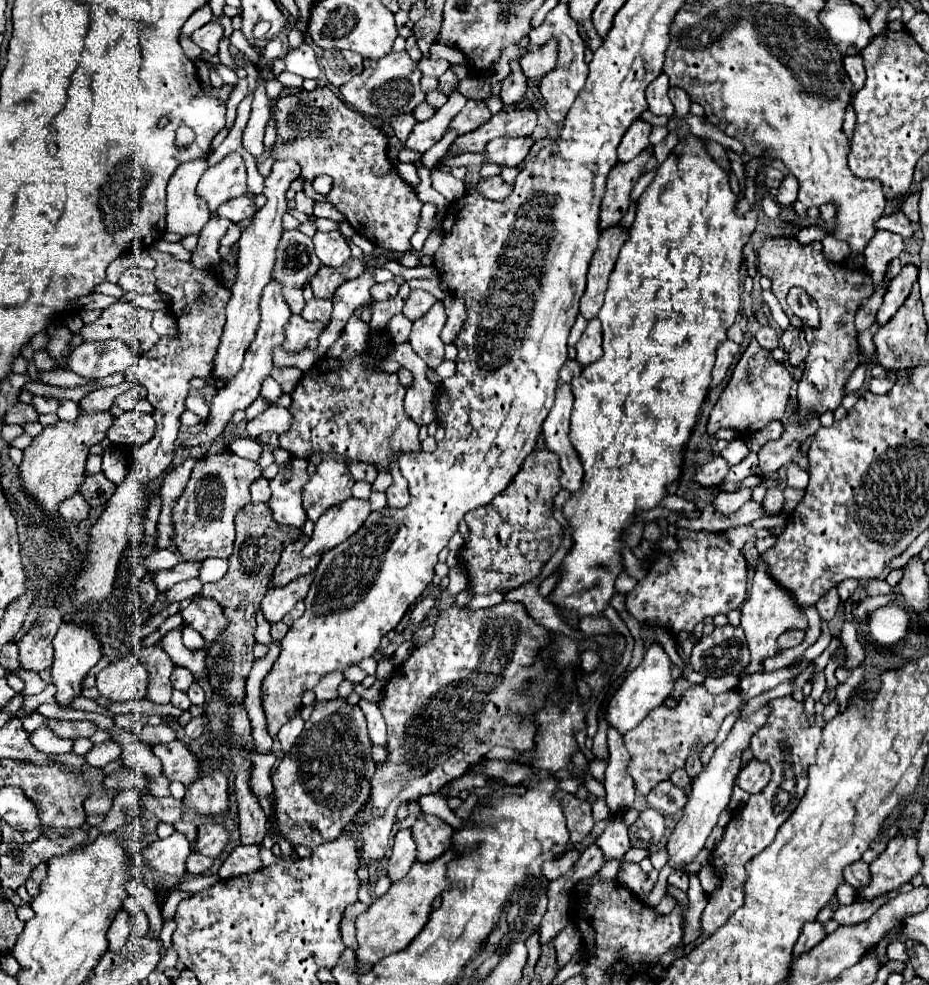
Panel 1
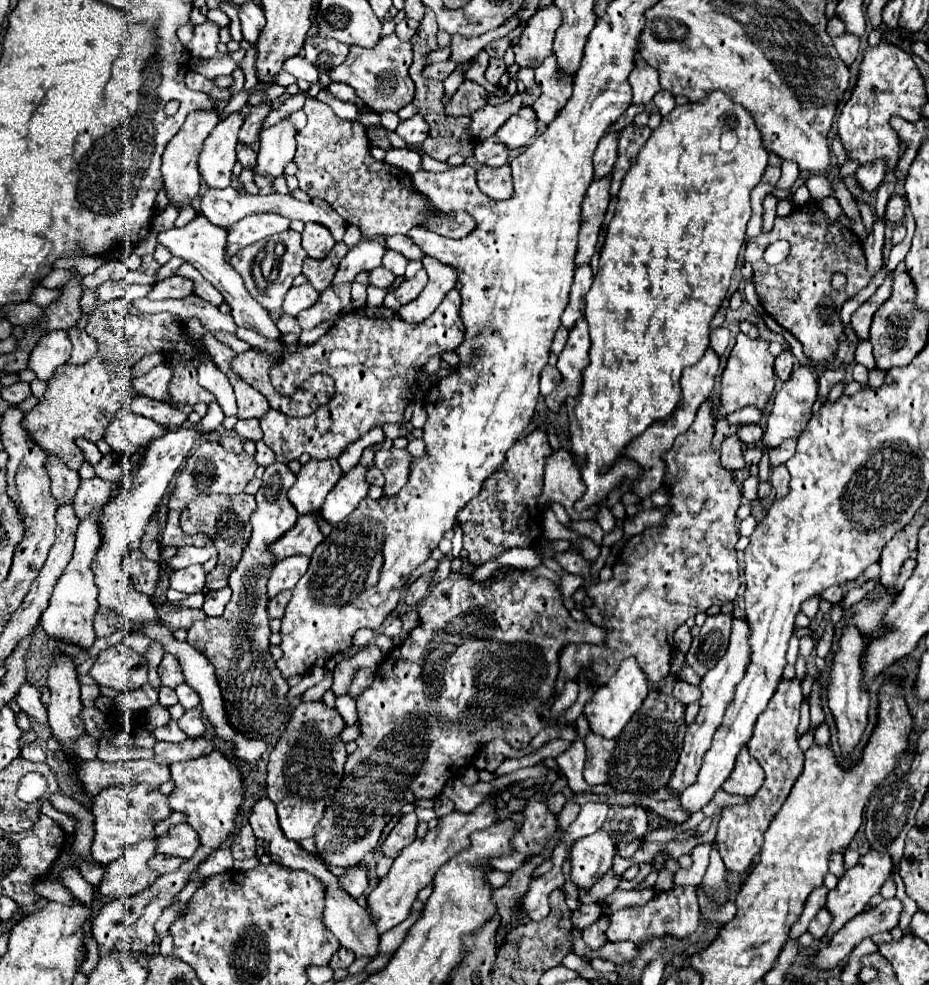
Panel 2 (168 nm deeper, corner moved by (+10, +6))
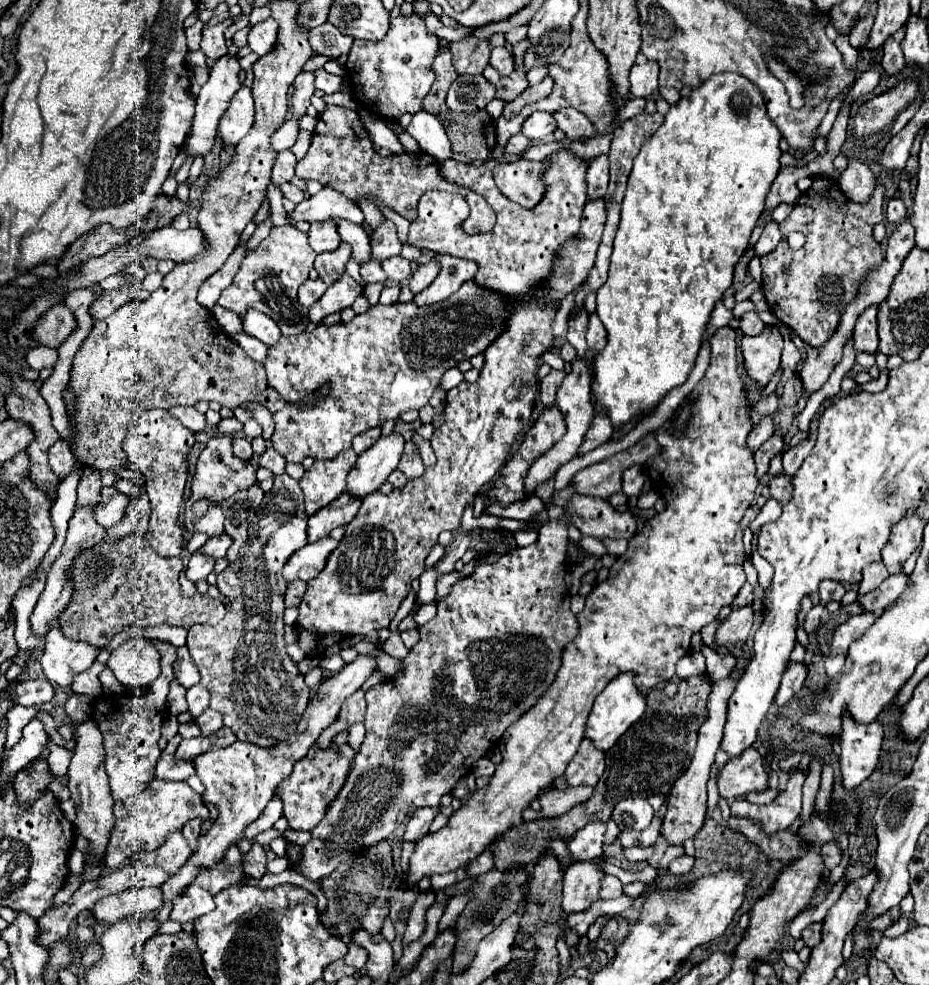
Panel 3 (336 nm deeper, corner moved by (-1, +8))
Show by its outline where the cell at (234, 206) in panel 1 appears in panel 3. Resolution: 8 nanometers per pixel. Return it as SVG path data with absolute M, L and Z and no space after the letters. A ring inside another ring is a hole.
M336 221L336 225L342 241L352 245L352 257L358 261L358 265L364 265L370 259L370 237L364 225L356 225L348 221Z

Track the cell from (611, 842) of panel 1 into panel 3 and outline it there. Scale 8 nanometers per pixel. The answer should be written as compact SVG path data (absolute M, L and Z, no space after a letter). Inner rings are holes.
M602 857L602 861L578 861L578 863L574 863L574 865L570 865L568 869L566 869L566 873L564 873L564 887L562 887L562 911L564 913L578 913L578 911L586 911L596 899L598 899L598 891L600 891L600 881L602 881L602 877L604 877L604 873L602 873L602 869L600 869L600 865L604 863L604 857Z

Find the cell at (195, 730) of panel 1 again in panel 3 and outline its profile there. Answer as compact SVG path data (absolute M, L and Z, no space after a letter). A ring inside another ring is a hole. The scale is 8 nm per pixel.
M206 709L198 719L196 719L202 735L212 735L222 727L222 715L214 709Z

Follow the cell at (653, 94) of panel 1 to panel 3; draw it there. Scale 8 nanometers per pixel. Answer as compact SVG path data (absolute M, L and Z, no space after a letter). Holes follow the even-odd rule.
M638 53L630 69L630 93L634 97L652 97L658 91L658 65Z

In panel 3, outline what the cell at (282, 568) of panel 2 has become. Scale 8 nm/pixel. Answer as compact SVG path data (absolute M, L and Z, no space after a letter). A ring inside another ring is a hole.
M324 537L320 541L308 543L306 547L298 549L288 563L284 565L284 577L288 583L300 579L300 581L310 581L314 579L326 565L330 553L338 547L338 541L332 537Z

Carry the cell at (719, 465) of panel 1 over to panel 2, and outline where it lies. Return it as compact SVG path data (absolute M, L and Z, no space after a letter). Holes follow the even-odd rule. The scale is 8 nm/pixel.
M731 435L725 439L723 449L721 449L721 467L725 469L743 469L745 461L741 455L741 441L737 435Z

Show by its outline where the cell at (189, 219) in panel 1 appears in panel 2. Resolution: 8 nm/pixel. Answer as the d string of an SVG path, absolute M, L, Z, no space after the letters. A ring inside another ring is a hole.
M197 111L197 113L189 115L189 119L183 123L181 131L169 141L169 145L167 145L167 149L165 149L163 157L161 157L163 159L161 173L163 173L163 183L165 183L167 199L177 209L191 205L197 199L197 195L199 195L201 175L197 171L197 157L201 153L203 141L209 137L209 133L215 129L217 123L219 123L217 111Z

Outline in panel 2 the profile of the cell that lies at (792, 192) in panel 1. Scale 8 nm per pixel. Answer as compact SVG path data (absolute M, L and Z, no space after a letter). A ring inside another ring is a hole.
M767 193L765 201L763 201L763 231L769 231L773 227L775 221L775 207L777 207L779 199L773 193Z

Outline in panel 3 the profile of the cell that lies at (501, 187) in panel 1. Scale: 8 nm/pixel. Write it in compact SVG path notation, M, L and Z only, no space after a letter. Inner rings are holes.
M518 159L512 163L498 163L494 171L494 181L498 189L514 203L532 209L540 203L546 193L546 185L542 181L548 165L544 161L526 161Z

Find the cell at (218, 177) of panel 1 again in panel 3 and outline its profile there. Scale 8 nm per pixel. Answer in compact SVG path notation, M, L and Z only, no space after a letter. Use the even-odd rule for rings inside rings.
M242 83L242 87L230 99L226 113L220 117L218 129L224 141L234 147L236 141L240 141L240 137L244 137L250 127L252 127L252 95L250 87Z

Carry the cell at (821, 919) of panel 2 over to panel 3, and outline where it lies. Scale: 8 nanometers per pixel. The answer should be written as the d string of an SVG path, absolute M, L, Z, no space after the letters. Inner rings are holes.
M812 923L802 931L802 941L806 947L818 945L822 939L822 923Z

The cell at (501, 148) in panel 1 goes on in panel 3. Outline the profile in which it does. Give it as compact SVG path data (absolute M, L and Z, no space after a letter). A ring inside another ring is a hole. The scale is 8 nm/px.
M536 111L536 113L532 113L532 115L524 121L522 133L524 133L526 137L530 137L532 141L540 141L540 139L552 135L552 133L556 131L556 127L558 127L558 123L556 123L556 119L554 119L552 113Z

